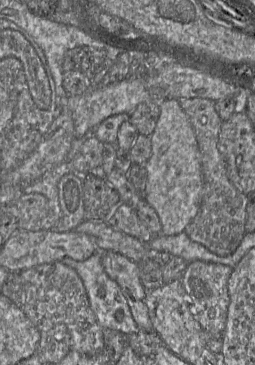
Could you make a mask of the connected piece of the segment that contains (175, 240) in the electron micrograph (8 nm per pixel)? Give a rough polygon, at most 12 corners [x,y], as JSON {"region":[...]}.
{"region":[[183,231],[156,235],[152,252],[166,251],[187,263],[205,261],[234,268],[228,259],[192,241]]}

